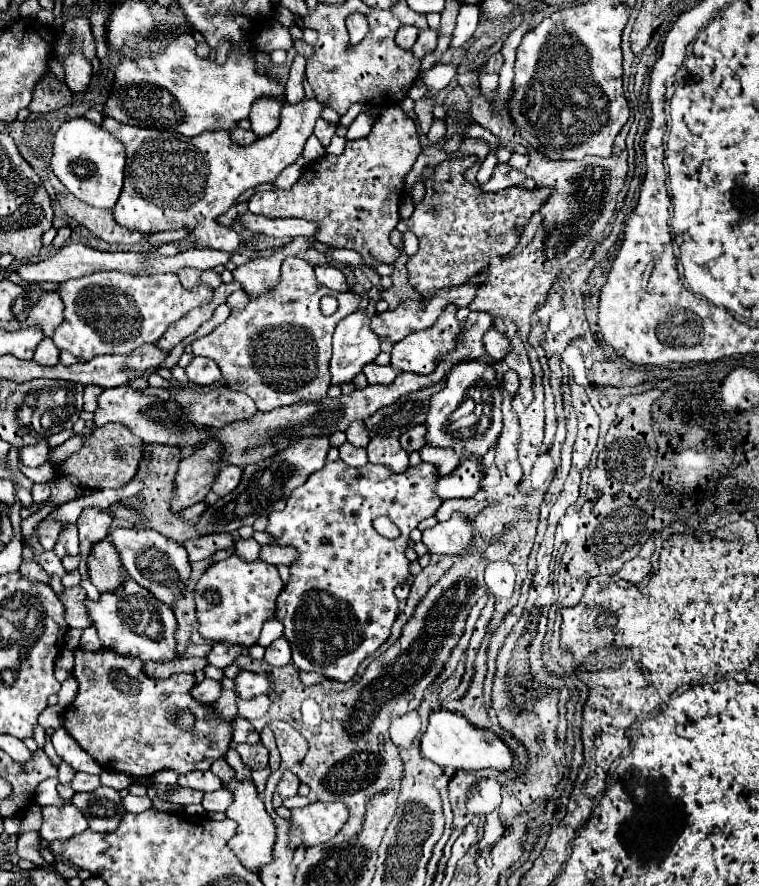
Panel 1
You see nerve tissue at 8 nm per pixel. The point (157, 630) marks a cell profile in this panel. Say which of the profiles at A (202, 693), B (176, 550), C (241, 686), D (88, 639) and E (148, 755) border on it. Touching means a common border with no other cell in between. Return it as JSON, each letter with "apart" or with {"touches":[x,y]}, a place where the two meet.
{"A":"apart","B":{"touches":[148,591]},"C":"apart","D":{"touches":[98,635]},"E":{"touches":[124,655]}}

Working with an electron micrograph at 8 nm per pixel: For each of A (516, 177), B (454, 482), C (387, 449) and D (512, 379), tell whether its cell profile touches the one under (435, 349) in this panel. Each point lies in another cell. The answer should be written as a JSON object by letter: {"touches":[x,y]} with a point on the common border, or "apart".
{"A":"apart","B":"apart","C":"apart","D":"apart"}

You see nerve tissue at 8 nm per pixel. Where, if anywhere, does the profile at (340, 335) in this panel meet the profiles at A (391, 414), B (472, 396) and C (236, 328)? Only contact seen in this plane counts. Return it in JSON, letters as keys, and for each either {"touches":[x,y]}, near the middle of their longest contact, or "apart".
{"A":"apart","B":"apart","C":{"touches":[331,345]}}

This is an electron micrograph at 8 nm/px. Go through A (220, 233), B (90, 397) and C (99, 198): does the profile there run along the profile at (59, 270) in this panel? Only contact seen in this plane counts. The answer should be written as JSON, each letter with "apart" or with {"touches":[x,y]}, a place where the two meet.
{"A":{"touches":[216,249]},"B":"apart","C":"apart"}

